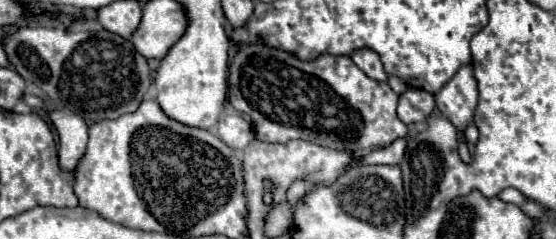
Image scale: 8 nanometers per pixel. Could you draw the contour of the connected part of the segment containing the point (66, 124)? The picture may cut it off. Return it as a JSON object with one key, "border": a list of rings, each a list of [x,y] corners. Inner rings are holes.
{"border":[[[52,109],[50,119],[56,125],[56,131],[60,135],[60,167],[66,171],[74,171],[78,167],[78,161],[86,153],[88,143],[88,127],[82,117],[78,115],[66,115],[62,109]]]}

